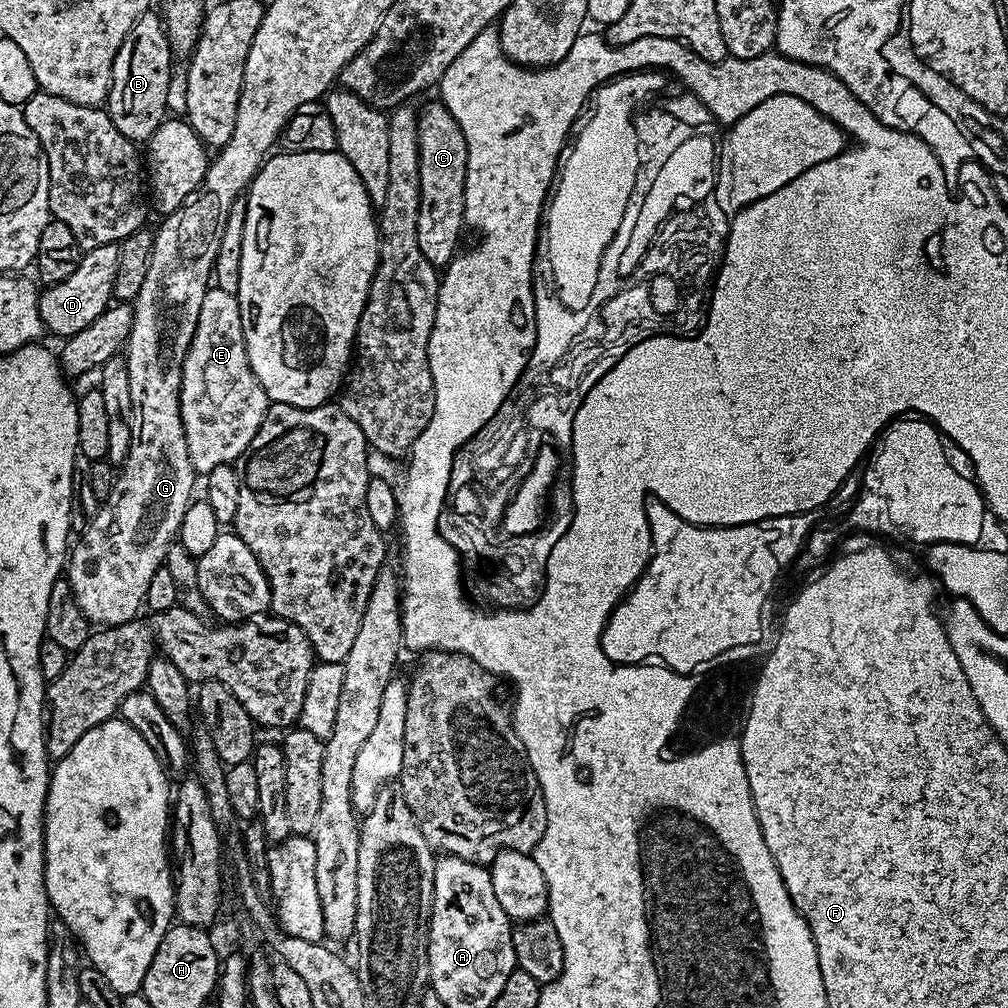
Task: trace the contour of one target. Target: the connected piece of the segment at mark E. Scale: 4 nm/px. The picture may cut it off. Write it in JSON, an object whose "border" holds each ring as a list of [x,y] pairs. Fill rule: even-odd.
{"border":[[[209,287],[206,298],[202,298],[202,311],[198,313],[198,330],[188,347],[188,356],[182,366],[180,387],[180,413],[186,430],[186,442],[190,450],[190,462],[197,474],[206,474],[214,466],[239,461],[248,451],[254,434],[262,426],[268,413],[268,395],[258,382],[246,354],[246,342],[242,334],[242,314],[236,301],[236,293],[221,288]]]}

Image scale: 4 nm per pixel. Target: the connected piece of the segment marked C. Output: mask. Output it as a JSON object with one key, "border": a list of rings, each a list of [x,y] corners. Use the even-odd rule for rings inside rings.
{"border":[[[439,102],[428,104],[419,109],[416,121],[418,122],[418,174],[420,175],[420,209],[418,210],[418,246],[430,262],[438,270],[443,270],[456,259],[460,244],[460,231],[465,231],[464,183],[466,182],[466,138],[462,138],[462,130],[458,122],[454,122],[454,114],[446,110],[446,106]]]}

